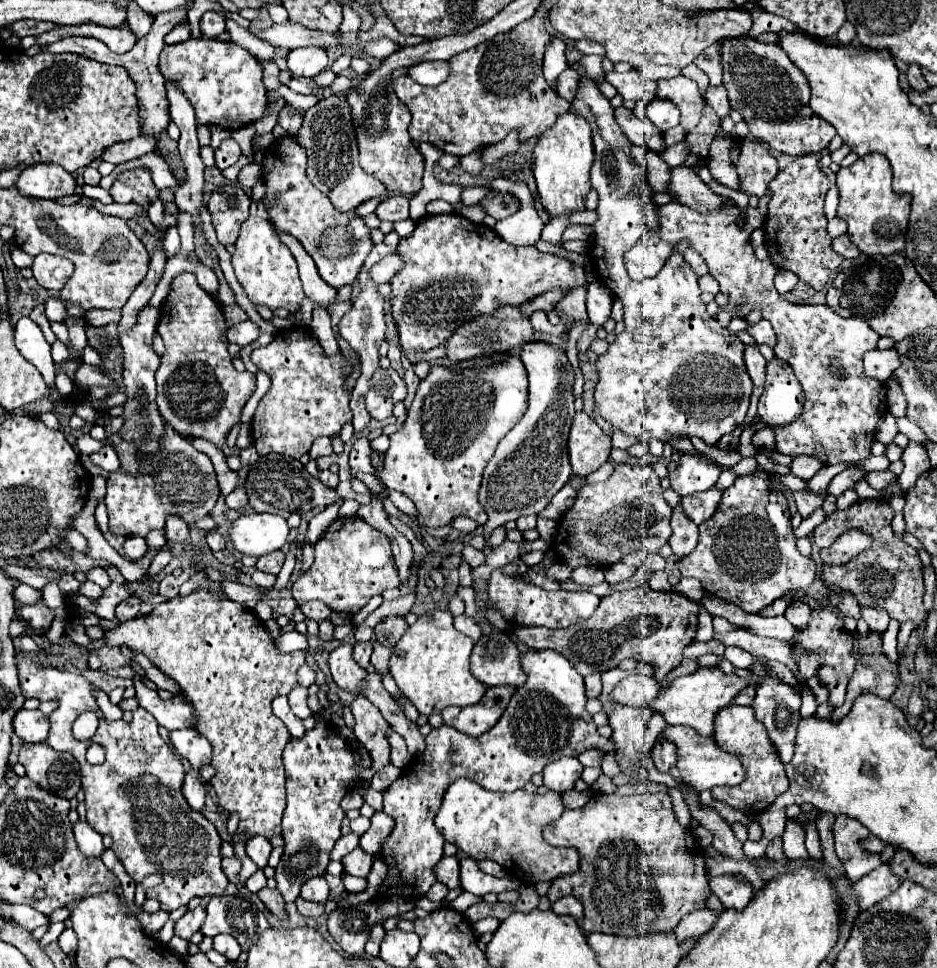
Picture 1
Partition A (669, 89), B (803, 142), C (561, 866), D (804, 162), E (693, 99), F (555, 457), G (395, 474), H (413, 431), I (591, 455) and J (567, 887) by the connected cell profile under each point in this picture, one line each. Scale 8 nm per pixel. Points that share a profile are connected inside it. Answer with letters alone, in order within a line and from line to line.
A E
B
C
D
F
G H
I
J

